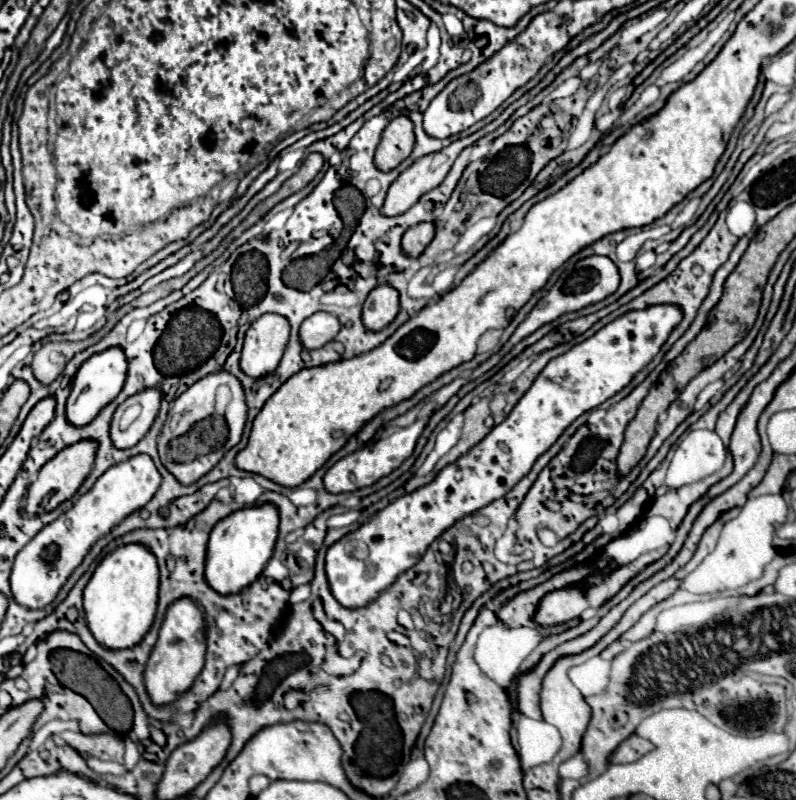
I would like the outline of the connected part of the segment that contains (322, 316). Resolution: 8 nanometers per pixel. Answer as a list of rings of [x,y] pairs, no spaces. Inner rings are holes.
[[[314,313],[300,325],[300,341],[306,349],[320,349],[330,343],[340,331],[340,323],[330,313]]]

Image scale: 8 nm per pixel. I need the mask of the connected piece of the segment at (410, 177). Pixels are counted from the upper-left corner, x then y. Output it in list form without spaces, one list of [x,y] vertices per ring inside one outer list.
[[[488,125],[488,127],[484,127],[484,129],[480,129],[480,131],[472,133],[472,135],[468,135],[468,137],[464,137],[464,139],[456,139],[454,143],[450,143],[448,147],[444,147],[444,149],[438,151],[438,153],[430,153],[430,155],[420,157],[418,161],[414,161],[414,163],[412,163],[404,173],[400,173],[400,177],[390,185],[390,189],[388,189],[388,193],[386,193],[386,199],[384,199],[382,213],[384,213],[386,217],[396,217],[396,215],[406,213],[424,193],[436,189],[436,187],[444,181],[444,177],[448,175],[452,163],[456,161],[456,157],[460,155],[460,151],[462,151],[464,147],[474,145],[480,137],[484,137],[486,133],[490,133],[490,131],[494,131],[494,129],[496,129],[496,125]]]

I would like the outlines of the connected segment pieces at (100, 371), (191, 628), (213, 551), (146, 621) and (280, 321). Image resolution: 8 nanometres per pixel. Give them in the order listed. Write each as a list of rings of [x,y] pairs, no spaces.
[[[110,347],[98,355],[92,355],[76,373],[72,381],[72,391],[66,403],[66,419],[74,427],[84,427],[88,425],[100,411],[106,407],[114,397],[120,393],[124,381],[126,381],[126,359],[120,347]]]
[[[188,597],[174,601],[166,611],[158,643],[152,649],[144,671],[144,685],[148,689],[148,695],[152,697],[152,703],[168,705],[176,697],[186,693],[194,685],[196,677],[204,667],[204,653],[206,653],[206,625],[202,611]]]
[[[274,505],[246,507],[224,517],[210,533],[206,555],[206,581],[220,595],[242,593],[266,567],[278,537],[278,511]]]
[[[138,543],[118,547],[100,561],[84,589],[86,623],[94,639],[104,649],[136,647],[152,627],[158,603],[158,565],[156,557]]]
[[[274,313],[262,315],[246,331],[240,369],[252,379],[266,377],[280,363],[288,337],[290,325],[284,317]]]

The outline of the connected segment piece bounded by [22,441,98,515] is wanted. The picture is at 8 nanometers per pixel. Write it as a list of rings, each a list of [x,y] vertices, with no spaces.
[[[80,441],[74,443],[66,449],[62,449],[54,459],[50,459],[38,473],[38,479],[28,487],[28,497],[26,497],[26,507],[22,509],[26,515],[44,515],[54,511],[60,503],[64,503],[66,499],[70,499],[80,485],[84,483],[84,479],[88,477],[92,463],[94,463],[94,455],[96,455],[96,443],[94,441]]]

